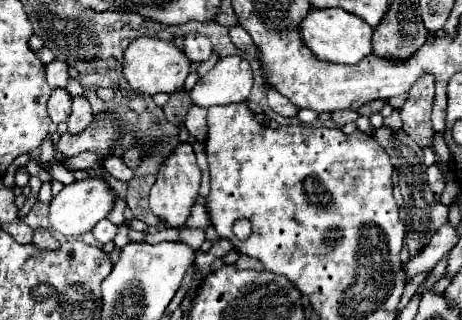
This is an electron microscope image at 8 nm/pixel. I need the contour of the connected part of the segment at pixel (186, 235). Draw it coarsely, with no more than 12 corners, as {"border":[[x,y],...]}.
{"border":[[184,227],[178,241],[200,249],[206,231]]}

